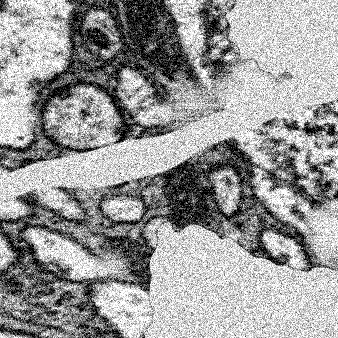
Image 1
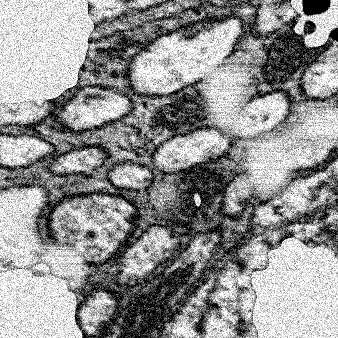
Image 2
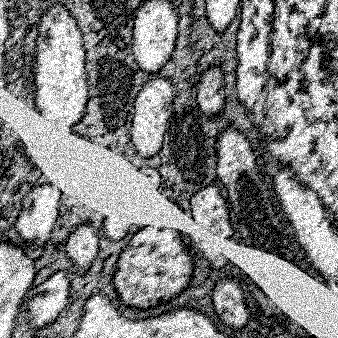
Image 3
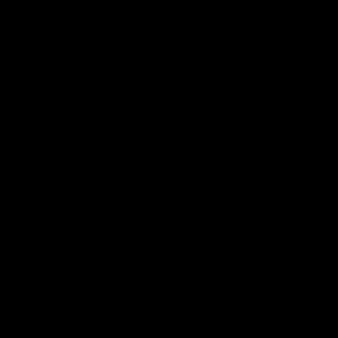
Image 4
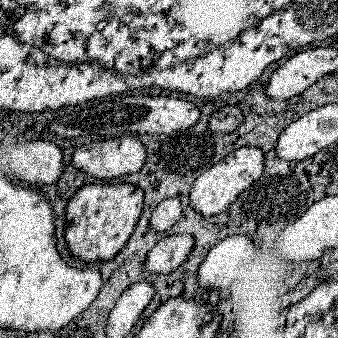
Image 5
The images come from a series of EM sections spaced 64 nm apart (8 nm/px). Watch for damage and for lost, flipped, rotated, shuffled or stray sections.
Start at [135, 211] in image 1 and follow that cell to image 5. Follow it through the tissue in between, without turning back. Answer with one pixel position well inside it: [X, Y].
[169, 212]

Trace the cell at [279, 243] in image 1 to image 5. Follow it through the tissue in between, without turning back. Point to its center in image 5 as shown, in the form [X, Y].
[302, 70]

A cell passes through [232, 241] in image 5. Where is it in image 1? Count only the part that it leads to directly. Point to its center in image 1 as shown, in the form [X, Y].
[68, 259]

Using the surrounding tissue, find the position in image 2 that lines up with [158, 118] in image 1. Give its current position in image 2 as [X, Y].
[164, 242]

